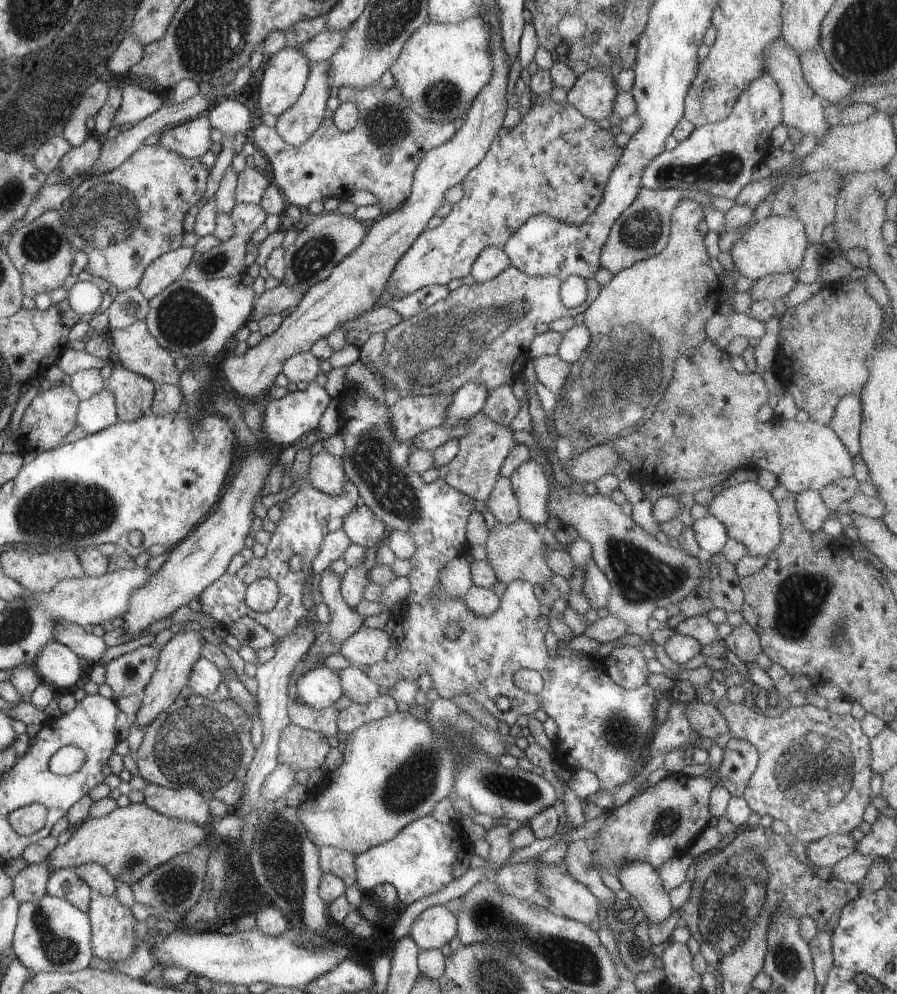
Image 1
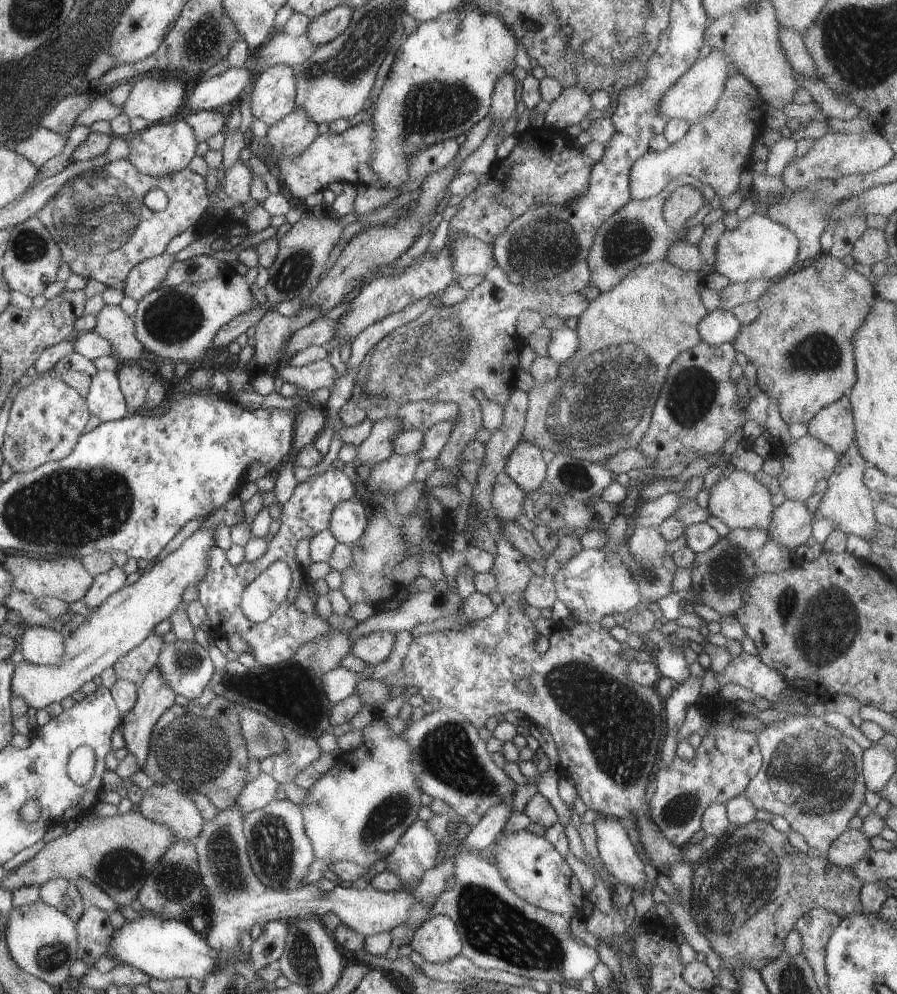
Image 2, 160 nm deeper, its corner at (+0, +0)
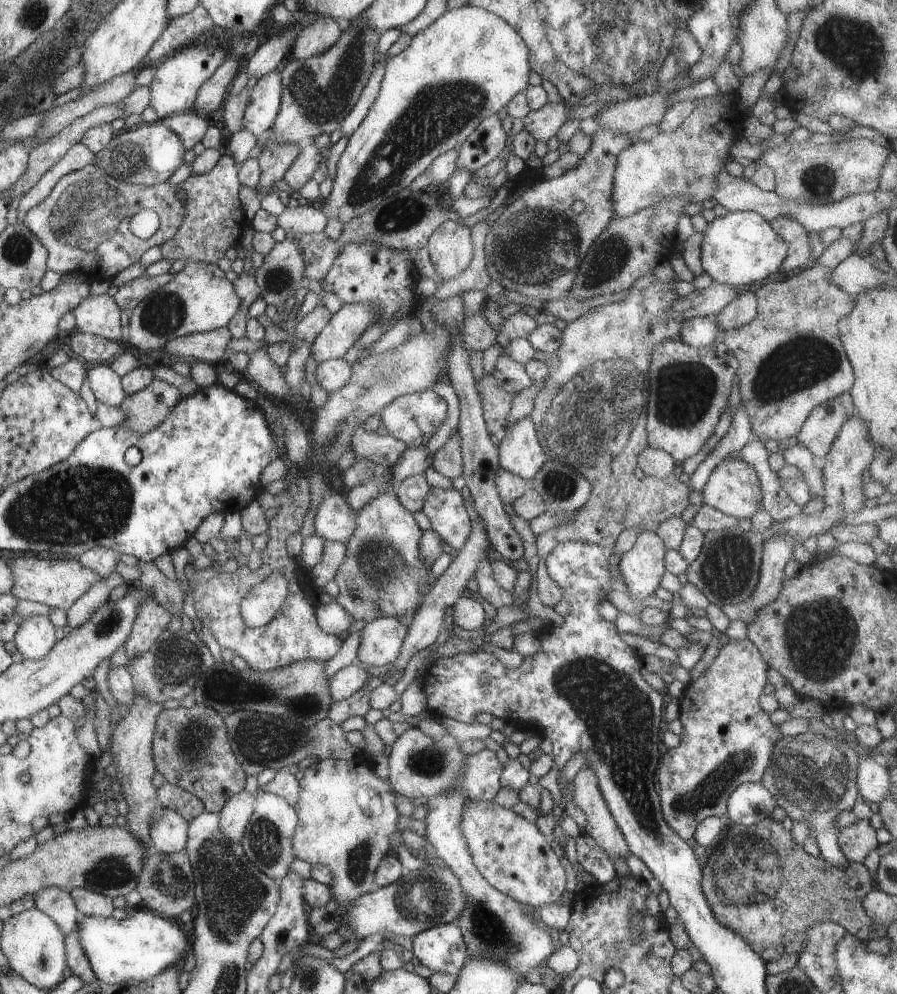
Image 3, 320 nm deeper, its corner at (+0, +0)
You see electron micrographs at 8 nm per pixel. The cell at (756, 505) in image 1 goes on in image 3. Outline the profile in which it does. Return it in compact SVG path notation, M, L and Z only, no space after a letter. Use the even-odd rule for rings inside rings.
M736 457L720 462L710 473L709 481L701 491L704 505L711 506L727 515L734 515L738 520L750 518L762 508L760 504L762 489L757 472L748 463Z

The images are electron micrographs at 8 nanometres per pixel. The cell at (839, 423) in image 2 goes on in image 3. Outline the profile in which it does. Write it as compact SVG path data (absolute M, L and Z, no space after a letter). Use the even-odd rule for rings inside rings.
M849 392L823 402L822 405L813 408L810 416L806 417L796 436L798 442L813 456L824 458L846 420L856 414L856 405Z

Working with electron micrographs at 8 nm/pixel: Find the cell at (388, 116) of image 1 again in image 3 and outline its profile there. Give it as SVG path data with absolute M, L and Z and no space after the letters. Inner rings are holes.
M315 142L314 144L302 143L298 156L283 176L284 182L287 182L294 191L298 191L308 180L312 179L319 160L320 154L318 154Z

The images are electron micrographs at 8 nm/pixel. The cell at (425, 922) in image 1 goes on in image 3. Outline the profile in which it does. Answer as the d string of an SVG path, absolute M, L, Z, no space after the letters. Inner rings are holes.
M455 923L440 925L413 937L413 956L432 972L456 976L470 956L460 927Z

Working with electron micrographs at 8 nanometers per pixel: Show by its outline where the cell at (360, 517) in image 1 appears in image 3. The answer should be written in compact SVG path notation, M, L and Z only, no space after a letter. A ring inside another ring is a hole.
M327 494L314 518L315 534L326 541L345 543L354 534L356 515L340 494Z

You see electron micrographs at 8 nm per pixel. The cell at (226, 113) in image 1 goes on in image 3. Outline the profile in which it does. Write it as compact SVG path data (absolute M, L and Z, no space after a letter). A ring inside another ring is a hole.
M193 110L174 113L169 117L164 117L160 122L184 140L186 150L192 149L197 142L201 142L206 129L211 124L206 117Z

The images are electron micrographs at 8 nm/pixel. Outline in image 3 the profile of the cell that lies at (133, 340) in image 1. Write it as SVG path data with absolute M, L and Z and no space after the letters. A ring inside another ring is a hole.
M108 293L90 295L71 311L77 324L77 330L121 342L121 310L115 298L109 296Z

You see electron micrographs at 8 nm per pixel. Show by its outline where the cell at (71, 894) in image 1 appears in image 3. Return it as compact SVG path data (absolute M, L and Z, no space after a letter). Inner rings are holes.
M48 887L36 893L33 899L34 908L45 912L50 915L50 918L56 920L65 935L73 933L77 929L81 913L73 895L68 891Z

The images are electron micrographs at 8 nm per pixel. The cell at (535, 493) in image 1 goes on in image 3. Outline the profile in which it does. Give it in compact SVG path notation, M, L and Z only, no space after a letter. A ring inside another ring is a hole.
M530 415L508 423L496 445L499 465L529 482L548 460Z

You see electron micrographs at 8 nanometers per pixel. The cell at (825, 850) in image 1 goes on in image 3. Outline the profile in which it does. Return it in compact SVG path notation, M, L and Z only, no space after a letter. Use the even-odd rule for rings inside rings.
M858 819L858 822L840 829L837 839L848 862L852 863L862 864L864 858L879 846L876 831L869 819Z

